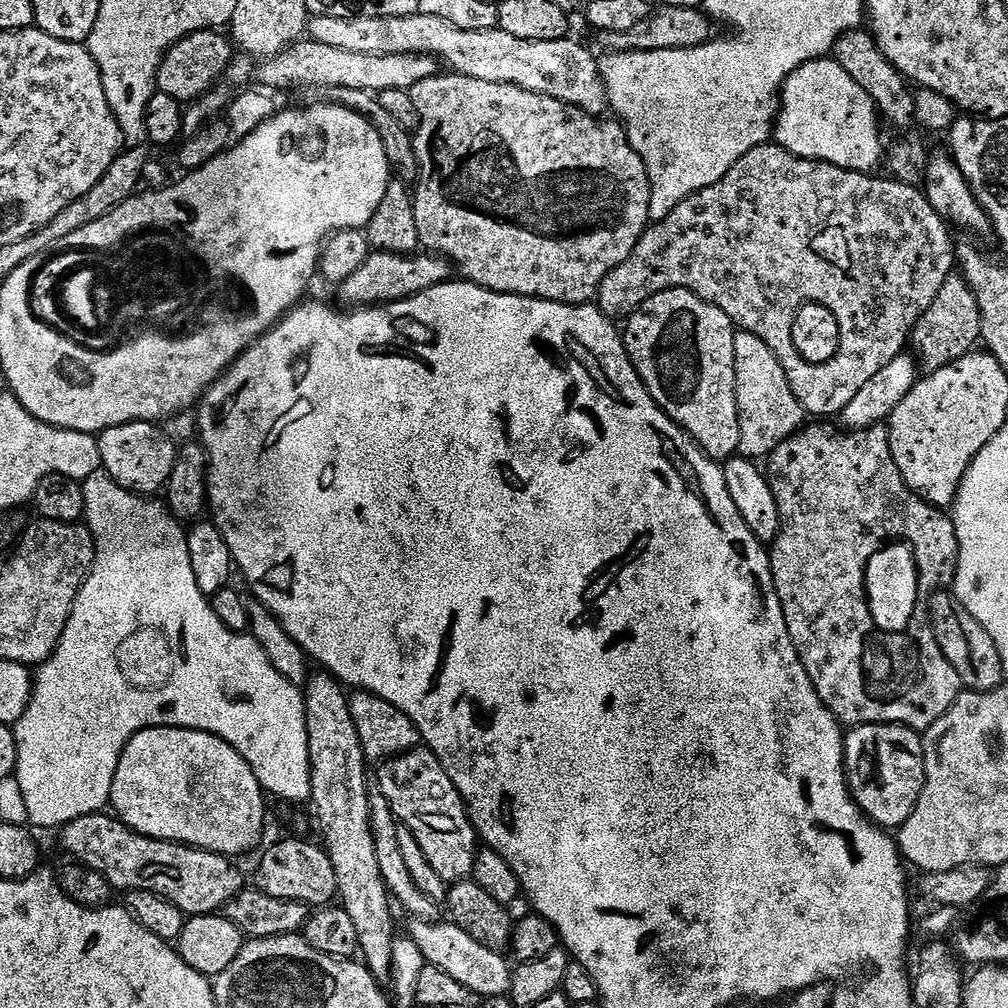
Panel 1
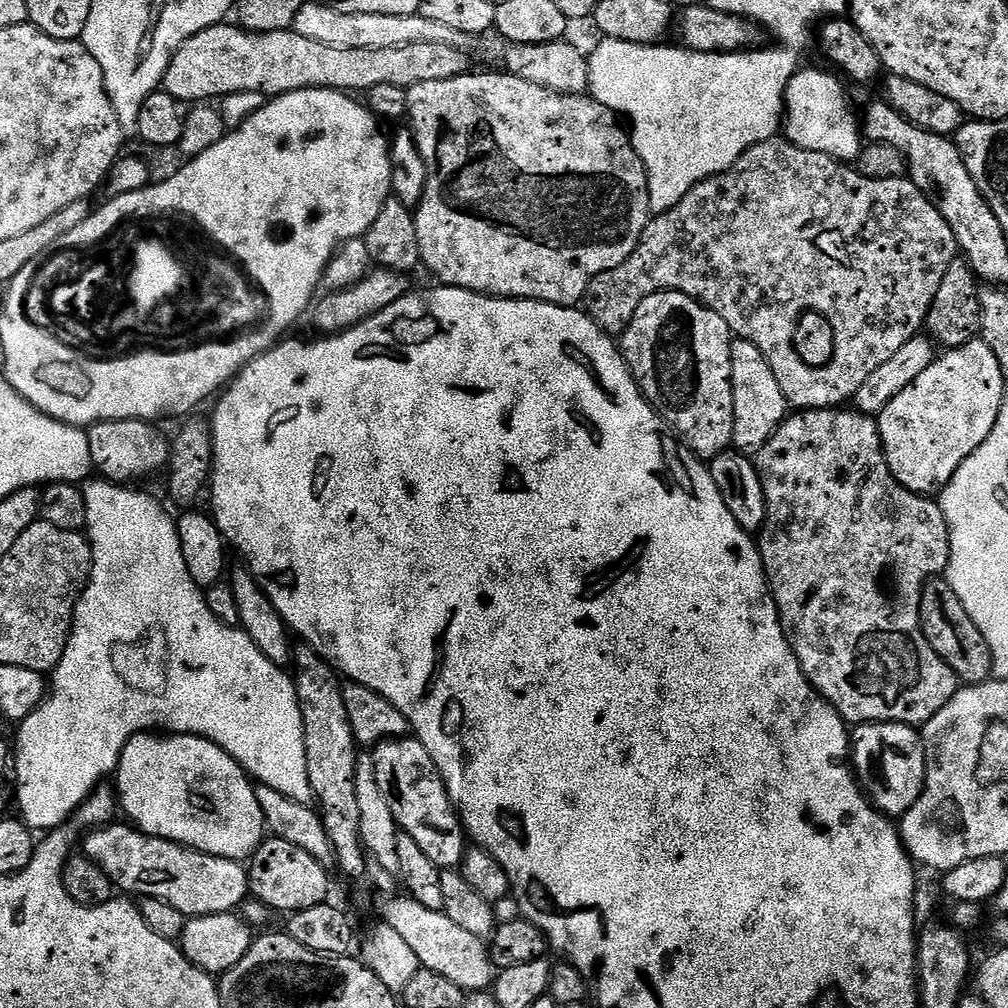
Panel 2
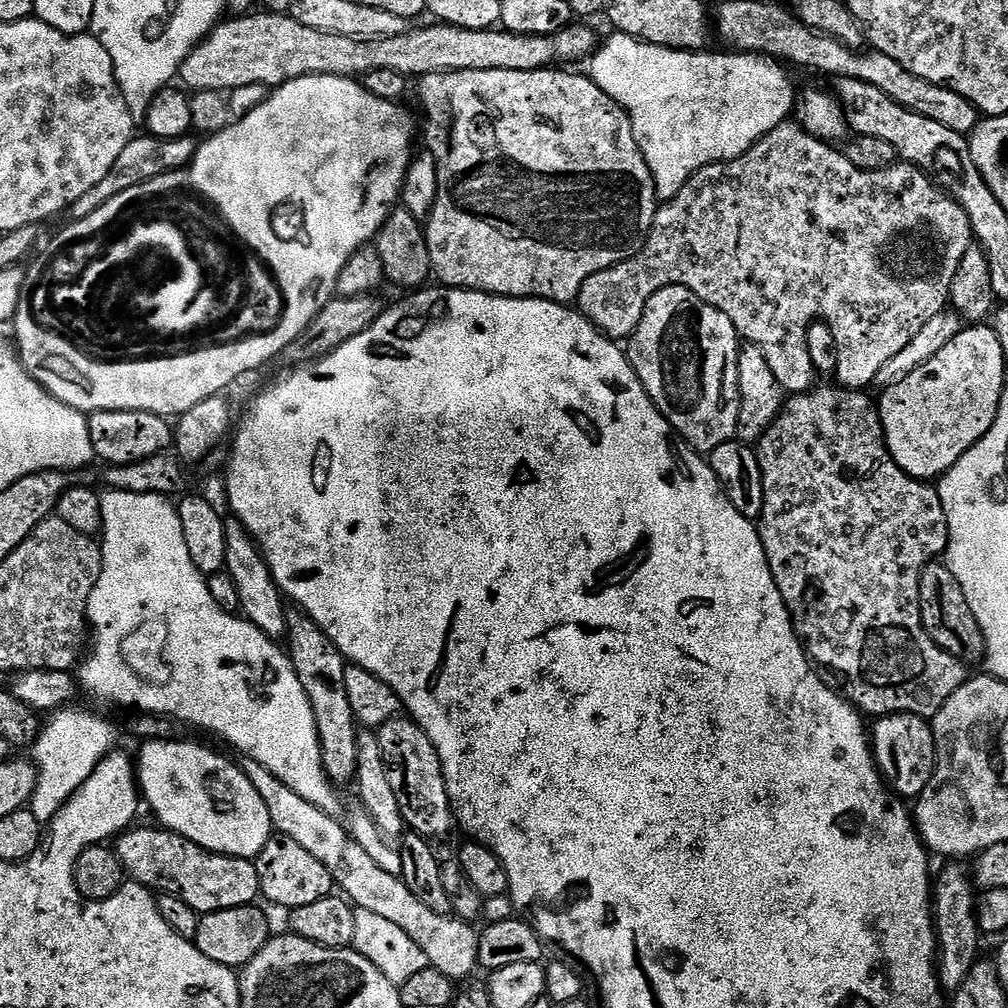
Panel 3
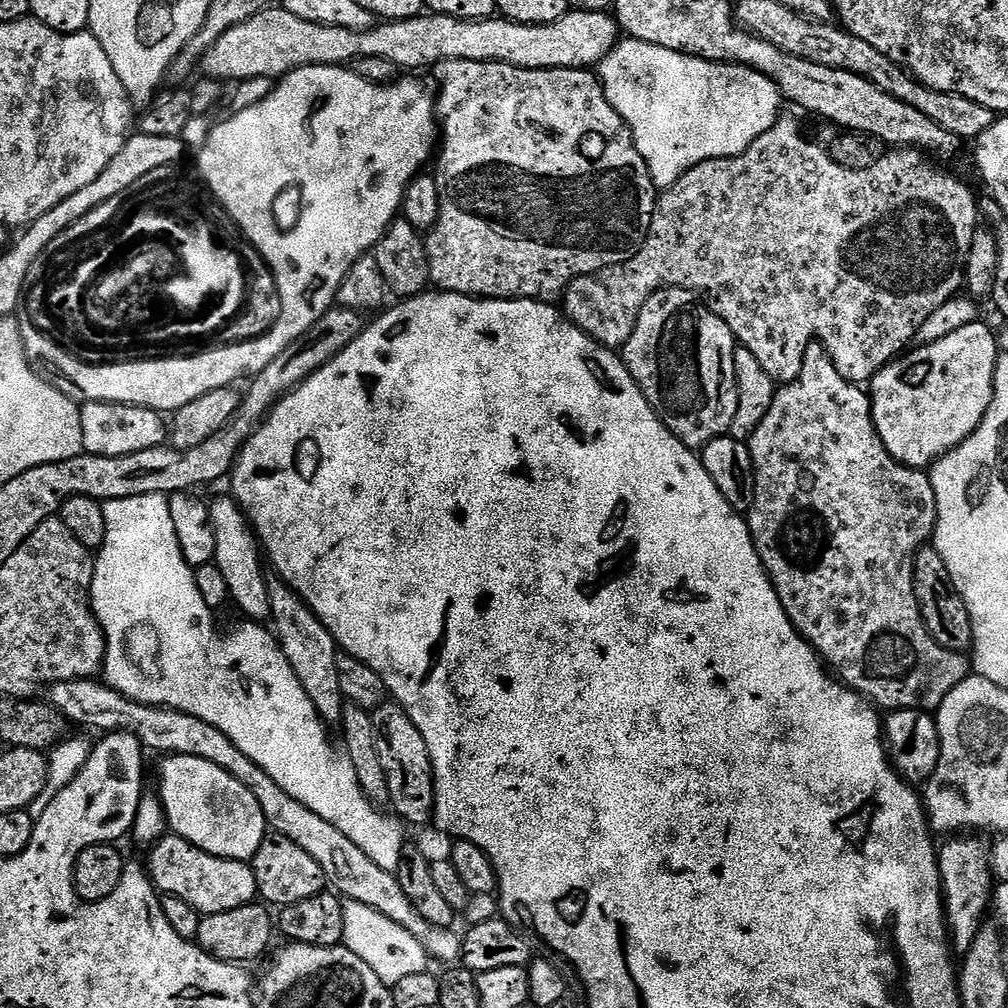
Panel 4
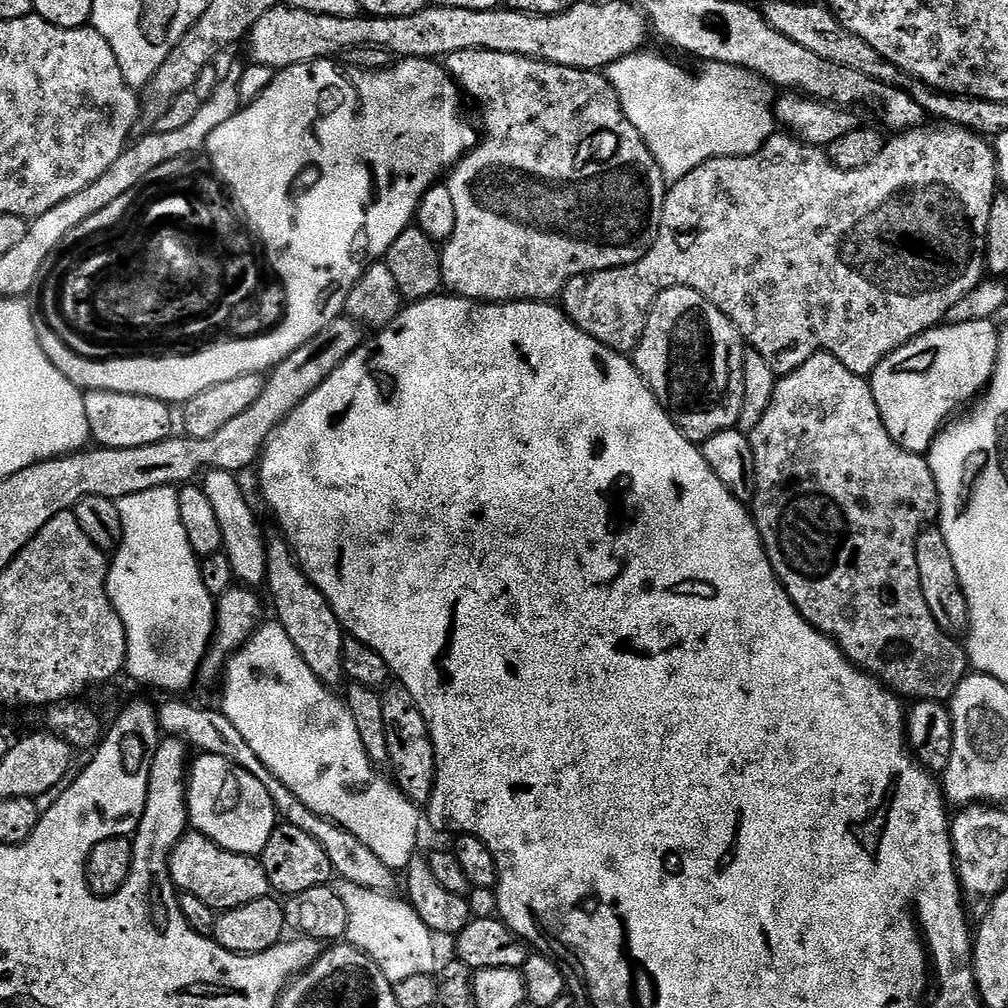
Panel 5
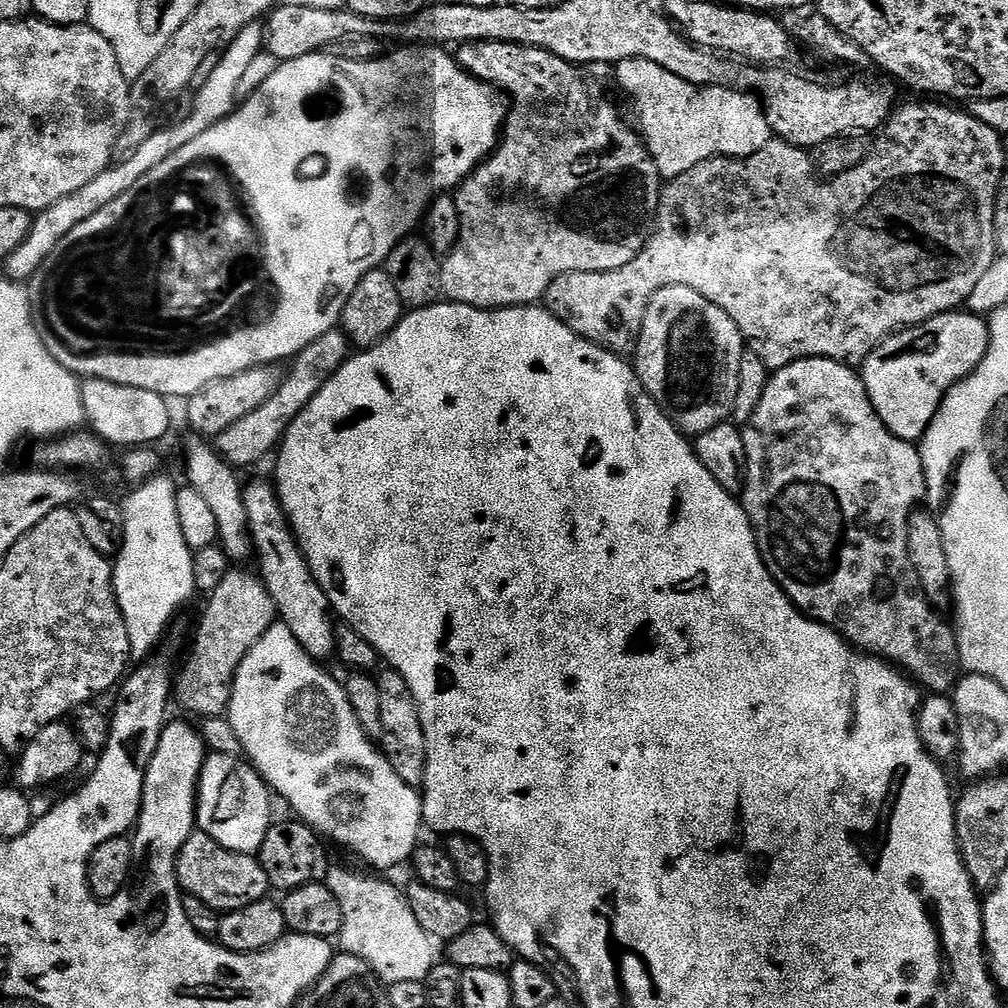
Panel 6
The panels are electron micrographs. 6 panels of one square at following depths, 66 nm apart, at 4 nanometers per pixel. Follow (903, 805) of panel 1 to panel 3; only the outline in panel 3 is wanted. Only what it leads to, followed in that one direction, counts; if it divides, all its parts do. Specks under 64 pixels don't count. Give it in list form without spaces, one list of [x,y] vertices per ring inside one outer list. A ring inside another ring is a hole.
[[[896,712],[892,716],[882,716],[875,721],[876,724],[870,728],[870,743],[872,754],[876,758],[876,767],[880,769],[881,776],[884,777],[884,783],[901,798],[918,798],[926,790],[930,778],[934,774],[936,765],[936,743],[932,733],[932,725],[925,717],[906,714],[905,712]]]

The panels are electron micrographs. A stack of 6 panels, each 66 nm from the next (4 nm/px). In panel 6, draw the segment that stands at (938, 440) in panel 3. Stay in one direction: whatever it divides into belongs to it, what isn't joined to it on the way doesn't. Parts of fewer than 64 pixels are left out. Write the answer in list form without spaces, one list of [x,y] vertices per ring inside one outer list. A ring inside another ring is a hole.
[[[968,310],[944,312],[887,336],[862,365],[868,397],[884,425],[899,440],[919,441],[932,425],[945,394],[982,362],[988,343],[989,321]]]

